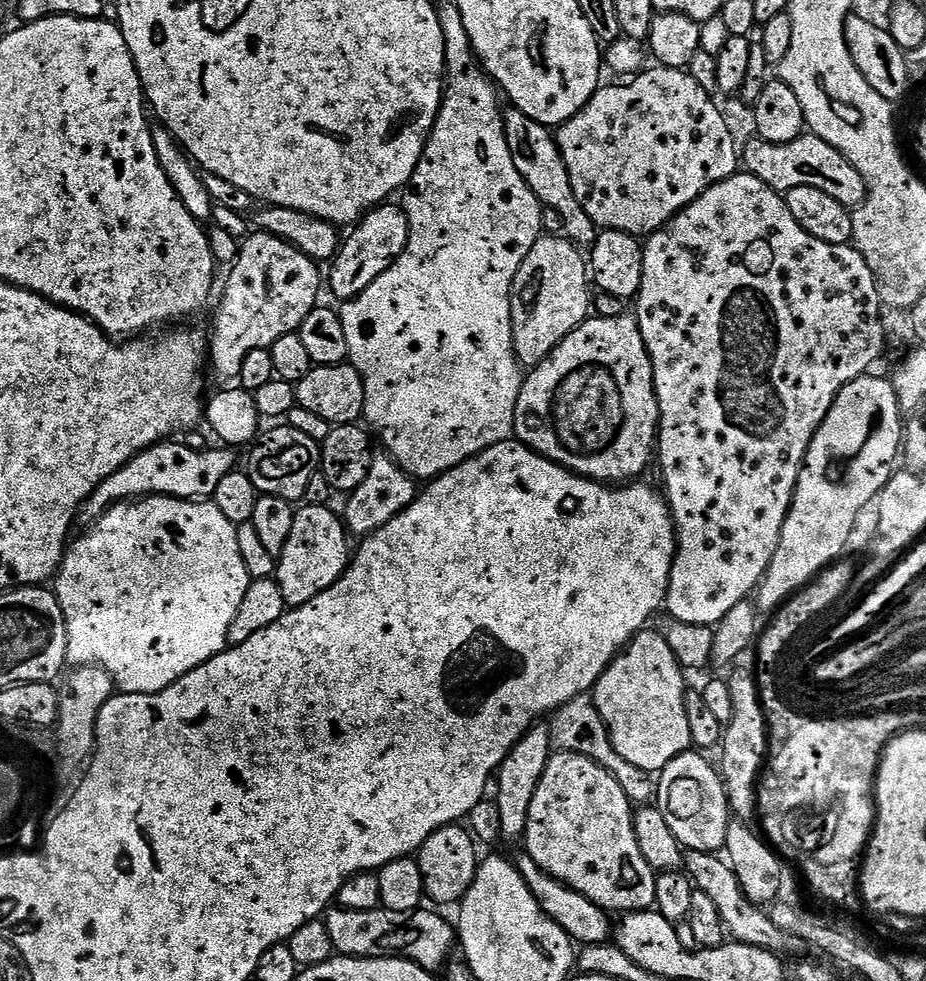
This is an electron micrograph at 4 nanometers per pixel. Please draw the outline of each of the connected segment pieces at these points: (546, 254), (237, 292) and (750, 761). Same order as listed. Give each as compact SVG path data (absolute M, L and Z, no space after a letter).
M544 234L526 254L526 262L518 270L512 283L512 337L516 357L525 369L539 366L552 351L560 345L573 330L589 319L588 288L590 289L590 268L579 247L560 234Z
M253 231L243 237L238 258L227 269L228 281L224 284L224 297L220 300L220 309L216 312L216 321L210 332L210 368L220 376L236 378L242 370L243 360L251 351L272 349L283 335L299 333L302 322L306 322L306 314L316 307L322 292L322 268L317 261L299 252L294 246L287 244L269 232Z
M731 669L727 677L730 686L730 698L734 706L734 718L724 729L724 739L718 749L718 771L724 782L724 793L728 795L729 809L739 819L748 822L758 808L758 781L768 756L768 718L764 714L764 703L760 700L760 685L756 683L753 669Z

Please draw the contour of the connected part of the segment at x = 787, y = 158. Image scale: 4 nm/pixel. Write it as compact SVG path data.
M811 134L799 136L789 144L771 144L759 138L752 138L748 145L742 148L742 164L750 175L766 182L766 186L775 192L787 194L798 186L814 186L814 190L822 190L830 194L830 198L838 198L842 206L855 210L864 202L866 182L858 170L841 152L834 150L822 138Z

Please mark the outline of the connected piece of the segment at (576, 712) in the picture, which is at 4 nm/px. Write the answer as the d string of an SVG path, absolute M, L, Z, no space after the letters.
M591 693L576 695L568 703L557 708L548 722L552 750L557 752L570 752L582 754L592 761L598 762L603 768L614 774L615 780L622 790L626 791L629 801L638 806L644 806L655 799L655 779L651 773L643 771L638 766L633 766L614 750L609 728L602 721L596 706L595 697Z

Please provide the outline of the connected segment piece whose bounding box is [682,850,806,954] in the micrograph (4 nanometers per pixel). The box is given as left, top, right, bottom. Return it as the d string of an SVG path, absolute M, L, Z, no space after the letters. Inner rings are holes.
M688 850L684 852L682 868L691 878L693 885L714 902L727 935L735 943L758 946L762 950L777 954L805 951L806 945L798 938L786 934L786 930L778 930L778 926L774 926L771 915L761 905L750 902L750 898L746 898L742 886L738 882L738 874L734 874L732 865L728 863L727 859L721 858L714 852Z

